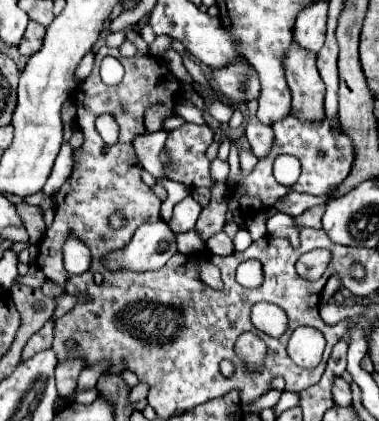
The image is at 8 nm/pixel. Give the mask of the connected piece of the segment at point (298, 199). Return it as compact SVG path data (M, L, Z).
M337 186L331 187L331 189L321 197L313 197L313 195L307 195L307 193L297 193L297 191L289 191L285 197L281 197L277 203L275 203L275 209L281 211L281 213L287 213L287 215L301 215L305 209L313 207L313 205L324 204L329 195L333 193Z

